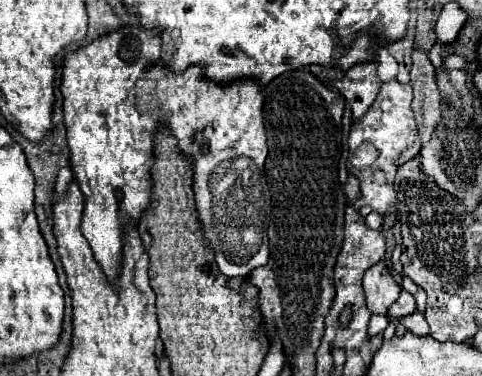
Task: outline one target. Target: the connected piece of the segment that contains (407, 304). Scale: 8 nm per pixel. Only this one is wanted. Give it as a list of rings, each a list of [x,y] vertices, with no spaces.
[[[402,291],[402,293],[400,293],[400,297],[398,297],[398,301],[396,301],[396,303],[390,307],[390,311],[388,311],[388,317],[392,317],[392,319],[400,319],[400,317],[412,315],[414,311],[416,311],[414,297],[412,297],[410,293]]]

